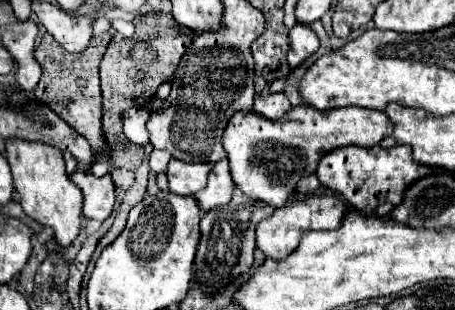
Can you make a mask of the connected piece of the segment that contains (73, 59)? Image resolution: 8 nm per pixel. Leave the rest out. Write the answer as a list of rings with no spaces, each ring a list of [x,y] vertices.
[[[105,32],[101,36],[91,38],[91,44],[81,54],[69,54],[65,52],[49,34],[45,34],[35,48],[35,58],[43,66],[43,76],[35,88],[37,98],[43,102],[43,90],[53,90],[53,112],[63,118],[73,130],[77,130],[81,136],[87,138],[87,142],[93,146],[93,158],[95,162],[109,158],[109,146],[101,128],[101,86],[99,86],[99,62],[105,54],[105,48],[111,40],[111,34]]]

